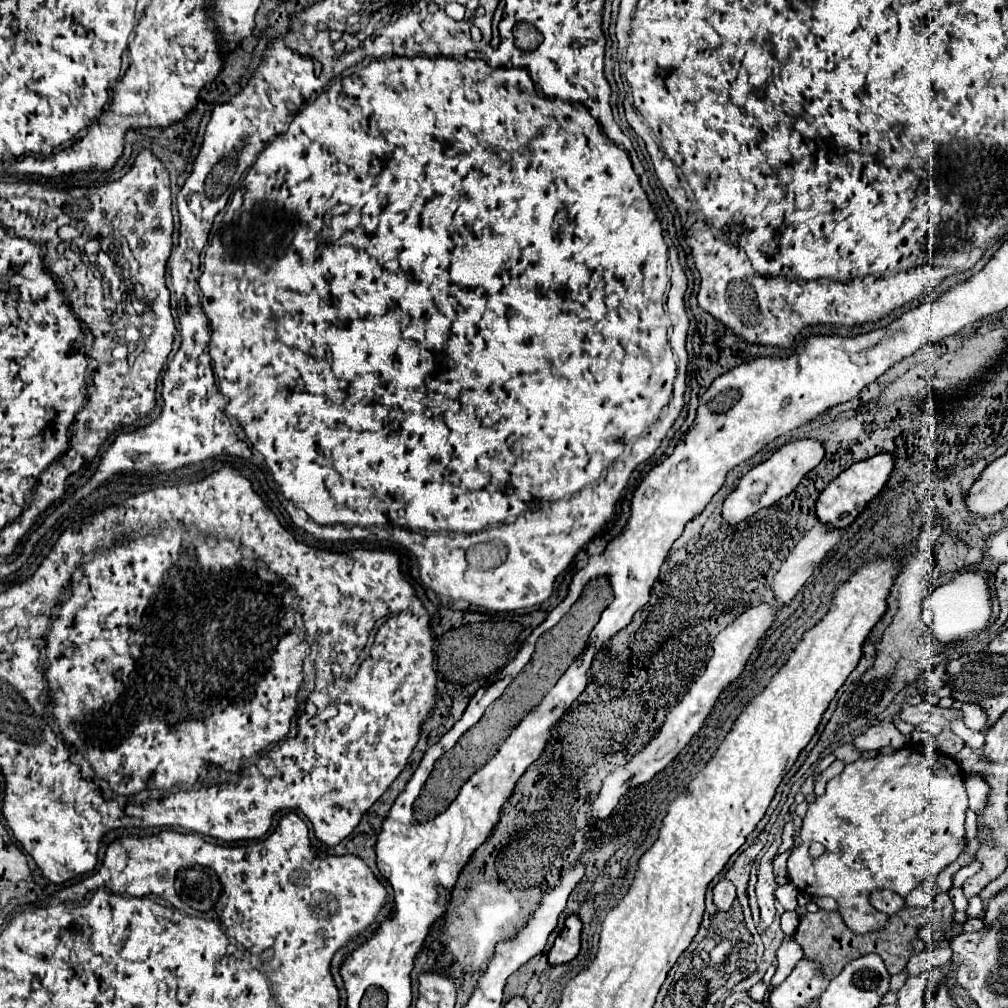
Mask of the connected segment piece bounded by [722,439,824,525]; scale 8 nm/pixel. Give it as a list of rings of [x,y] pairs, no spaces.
[[[798,439],[798,441],[790,441],[790,443],[782,445],[768,461],[752,467],[738,481],[736,489],[724,501],[722,517],[726,519],[726,523],[736,525],[736,523],[744,521],[746,517],[750,517],[752,513],[756,513],[758,509],[766,509],[766,507],[774,505],[778,499],[792,493],[798,487],[798,483],[802,481],[802,477],[806,473],[810,473],[822,461],[822,457],[824,457],[824,447],[818,439]]]

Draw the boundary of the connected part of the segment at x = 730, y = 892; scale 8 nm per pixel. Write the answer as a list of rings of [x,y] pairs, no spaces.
[[[720,879],[714,887],[714,905],[720,911],[726,911],[732,907],[732,901],[736,899],[736,887],[728,879]]]

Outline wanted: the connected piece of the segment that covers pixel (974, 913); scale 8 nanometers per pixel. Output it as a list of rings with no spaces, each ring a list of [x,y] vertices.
[[[974,895],[974,897],[968,899],[966,915],[968,915],[968,917],[982,917],[982,915],[984,915],[984,901],[982,901],[978,895]]]

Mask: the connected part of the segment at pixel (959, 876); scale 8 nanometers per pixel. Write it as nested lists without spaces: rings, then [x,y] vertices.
[[[972,863],[972,865],[964,865],[956,875],[954,875],[954,879],[952,879],[952,885],[954,887],[962,887],[962,883],[968,879],[968,877],[972,877],[974,873],[978,871],[978,863]]]

